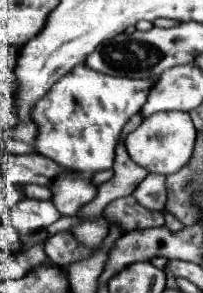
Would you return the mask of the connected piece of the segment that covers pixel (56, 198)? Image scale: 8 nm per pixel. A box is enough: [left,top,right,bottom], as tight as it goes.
[30,65,157,217]

